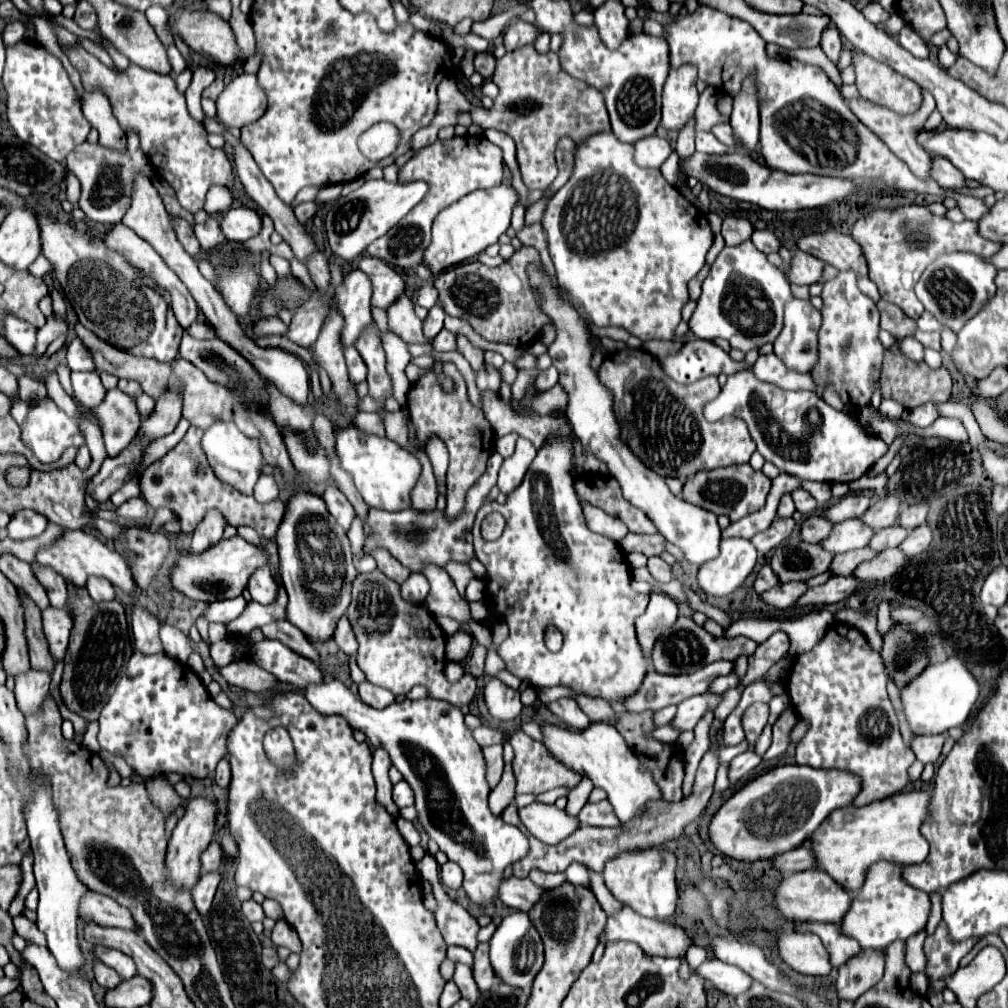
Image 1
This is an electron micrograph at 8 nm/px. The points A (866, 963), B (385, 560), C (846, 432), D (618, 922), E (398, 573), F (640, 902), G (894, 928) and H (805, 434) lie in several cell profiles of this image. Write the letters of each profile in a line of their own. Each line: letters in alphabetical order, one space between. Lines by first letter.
A
B E
C H
D
F
G

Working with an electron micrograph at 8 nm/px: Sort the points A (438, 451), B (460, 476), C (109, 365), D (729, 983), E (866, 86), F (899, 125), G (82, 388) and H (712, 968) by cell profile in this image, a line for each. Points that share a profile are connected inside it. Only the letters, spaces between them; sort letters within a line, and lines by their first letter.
A
B
C
D H
E
F
G

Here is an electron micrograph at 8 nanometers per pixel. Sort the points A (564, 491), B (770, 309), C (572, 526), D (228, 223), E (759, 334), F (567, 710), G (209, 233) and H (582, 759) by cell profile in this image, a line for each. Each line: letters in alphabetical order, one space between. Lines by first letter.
A C
B E
D
F
G
H

